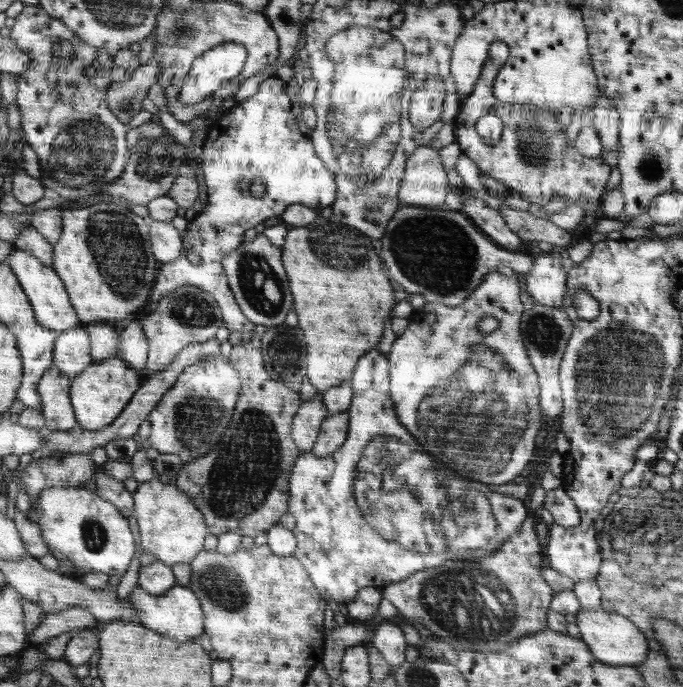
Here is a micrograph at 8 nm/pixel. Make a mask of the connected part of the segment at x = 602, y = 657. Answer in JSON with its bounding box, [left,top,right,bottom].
[576,608,650,666]

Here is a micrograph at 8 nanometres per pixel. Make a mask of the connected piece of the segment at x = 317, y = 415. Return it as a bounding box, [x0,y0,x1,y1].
[292,392,329,452]

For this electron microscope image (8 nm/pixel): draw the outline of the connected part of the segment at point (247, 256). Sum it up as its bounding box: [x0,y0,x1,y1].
[224,233,292,328]

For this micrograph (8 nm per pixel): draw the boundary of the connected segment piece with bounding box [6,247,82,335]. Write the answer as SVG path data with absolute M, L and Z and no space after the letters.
M20 247L14 249L6 261L14 268L14 272L17 273L18 278L21 280L22 286L28 293L37 312L38 320L41 321L43 326L57 330L59 335L67 332L67 330L82 326L81 317L71 300L70 292L66 288L66 282L58 274L56 268L44 264L37 256Z

